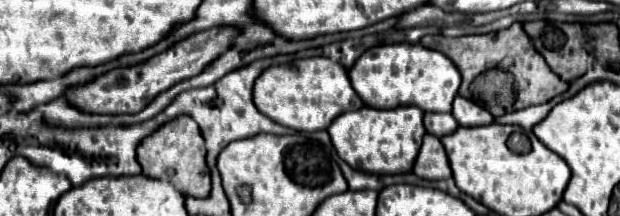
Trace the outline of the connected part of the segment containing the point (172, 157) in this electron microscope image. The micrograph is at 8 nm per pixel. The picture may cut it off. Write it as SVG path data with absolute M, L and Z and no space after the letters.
M179 115L171 123L163 123L155 133L147 135L137 147L137 161L141 163L145 173L157 171L173 171L171 183L179 193L193 197L207 197L211 189L211 171L207 167L207 149L205 139L197 127L197 123L189 115Z

